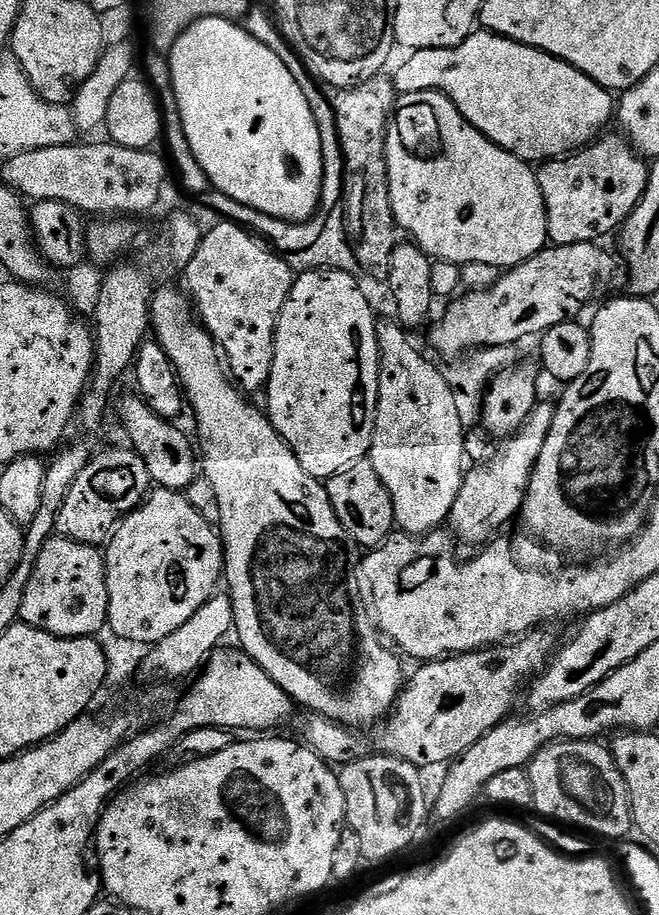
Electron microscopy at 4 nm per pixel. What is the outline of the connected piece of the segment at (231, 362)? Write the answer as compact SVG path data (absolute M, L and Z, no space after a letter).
M218 222L201 235L198 250L184 269L182 279L188 283L186 292L194 305L194 311L204 329L216 341L230 369L231 379L245 393L253 394L259 388L261 391L270 378L276 345L276 323L282 314L282 306L286 306L286 298L294 279L294 273L287 265L285 257L257 239L247 228L235 222Z

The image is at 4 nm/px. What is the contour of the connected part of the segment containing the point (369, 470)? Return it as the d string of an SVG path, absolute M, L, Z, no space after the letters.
M362 459L346 471L331 476L326 487L338 522L342 522L357 545L364 547L365 544L365 549L371 550L393 535L396 519L392 499L386 486L382 486L382 478L378 478L378 470L374 470L371 459Z

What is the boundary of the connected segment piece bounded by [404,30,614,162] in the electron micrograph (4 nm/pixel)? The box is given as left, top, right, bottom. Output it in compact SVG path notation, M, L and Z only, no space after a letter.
M483 30L473 31L471 36L466 37L457 48L435 48L434 50L418 50L409 55L409 60L404 64L404 72L408 75L411 91L413 92L441 92L443 96L448 96L454 106L468 119L476 129L488 140L492 140L498 146L502 146L510 154L514 154L519 160L529 162L547 162L550 160L559 160L561 156L567 156L595 141L598 134L603 133L604 127L611 121L614 116L614 96L607 88L603 88L598 82L594 82L586 74L582 74L574 66L554 58L537 48L531 48L525 44L514 42L510 38L496 36L492 32Z

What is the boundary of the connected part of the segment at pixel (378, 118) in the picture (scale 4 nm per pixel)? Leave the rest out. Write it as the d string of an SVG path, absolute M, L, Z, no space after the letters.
M384 79L367 80L353 88L337 91L331 97L344 155L342 216L347 221L348 241L359 267L367 275L379 278L387 277L392 268L390 258L398 243L398 225L392 213L386 162L388 125L396 111L398 91Z

